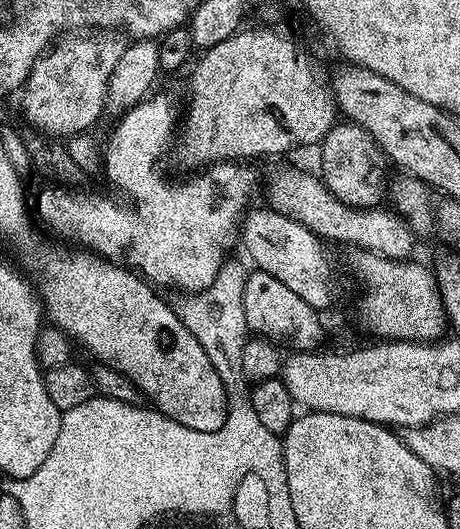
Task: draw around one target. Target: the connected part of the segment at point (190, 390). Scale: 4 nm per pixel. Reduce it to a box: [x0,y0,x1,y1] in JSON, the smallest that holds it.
[35,248,228,432]

